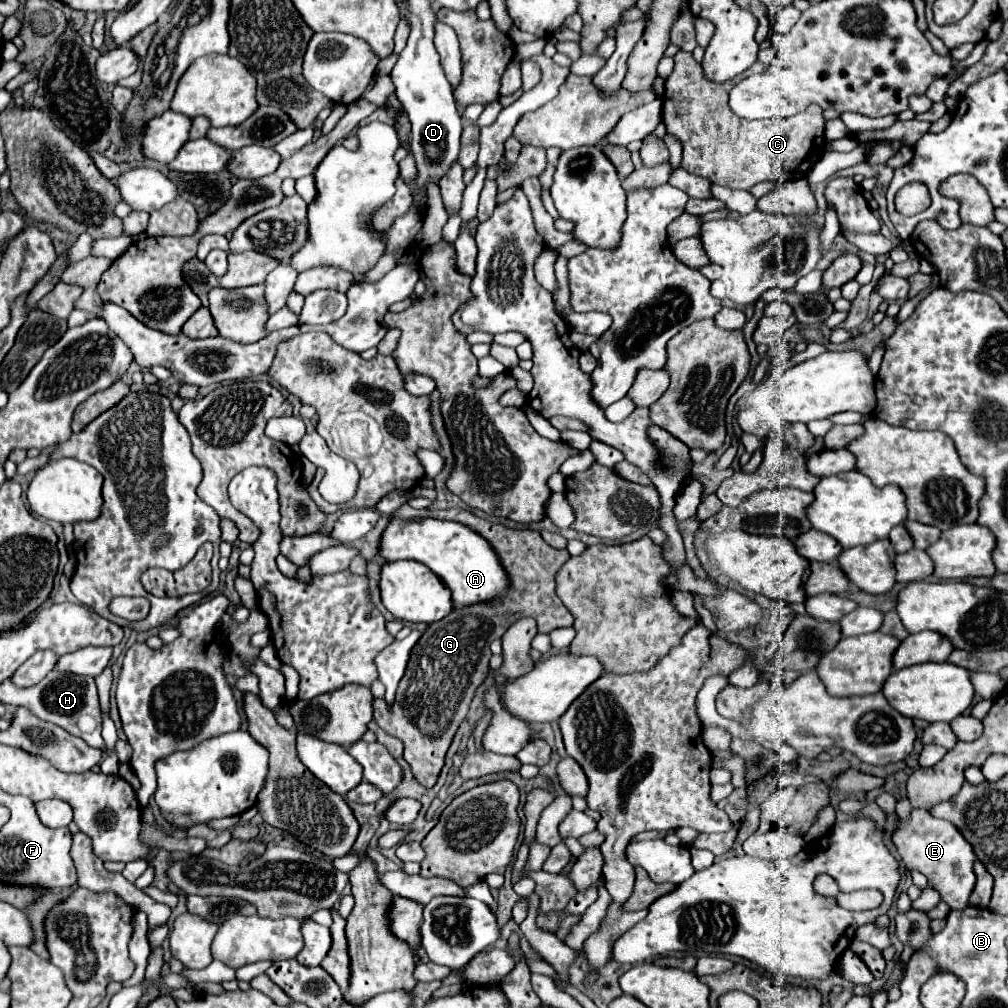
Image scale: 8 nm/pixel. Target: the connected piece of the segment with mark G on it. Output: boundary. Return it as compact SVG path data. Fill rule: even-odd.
M405 504L399 512L399 518L441 518L453 520L469 526L473 532L481 534L495 554L499 556L501 566L509 572L509 590L501 600L471 604L463 608L453 608L439 622L427 624L419 642L413 646L407 670L399 682L395 702L387 704L385 700L373 702L373 718L375 722L391 736L399 738L405 744L405 760L411 766L417 766L417 780L425 788L433 788L437 776L443 768L445 752L469 712L471 698L475 690L481 686L491 650L489 644L495 638L501 638L503 632L515 624L521 616L533 614L553 614L553 628L573 626L571 612L563 606L563 602L555 594L555 572L569 558L567 550L555 550L547 546L539 532L533 530L509 530L501 524L493 524L489 520L477 518L467 510L449 508L449 510L415 510ZM543 596L551 598L551 604L543 602Z

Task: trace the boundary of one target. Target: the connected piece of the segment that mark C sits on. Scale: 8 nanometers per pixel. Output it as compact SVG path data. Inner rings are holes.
M677 52L673 60L675 68L665 82L663 120L667 132L683 142L681 168L687 172L731 190L751 190L763 180L781 184L783 180L805 176L815 160L821 158L825 150L825 120L819 106L811 104L805 112L781 120L745 120L729 108L729 90L749 74L761 72L761 62L727 82L711 82L701 64L693 60L693 54ZM753 130L757 130L757 136L753 136Z

